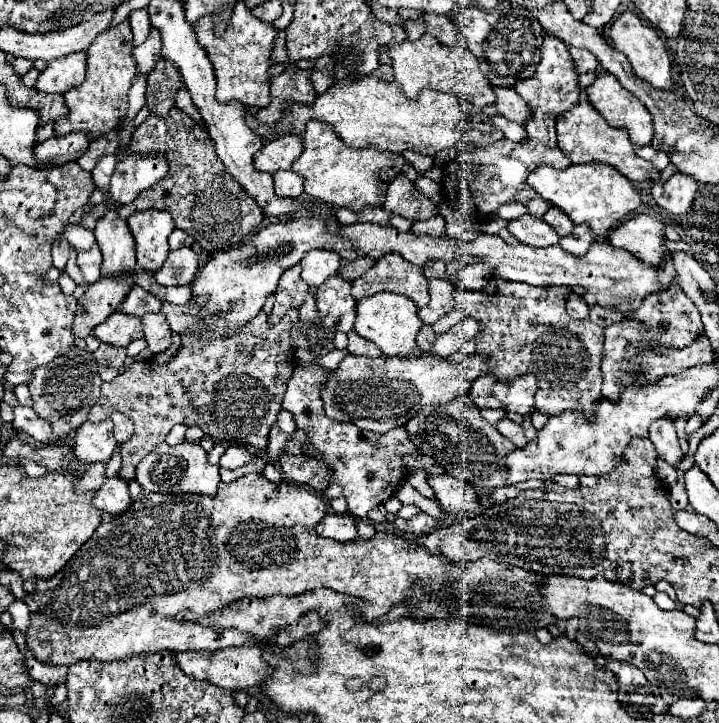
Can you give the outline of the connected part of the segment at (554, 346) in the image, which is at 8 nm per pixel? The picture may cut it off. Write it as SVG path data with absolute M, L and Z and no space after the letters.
M492 278L488 286L480 292L462 292L456 288L456 302L458 302L456 308L462 308L468 316L480 322L476 337L479 336L482 341L490 344L490 356L492 356L490 366L496 380L506 382L522 374L536 374L540 382L536 392L536 410L546 416L556 416L570 408L592 410L598 398L602 396L600 358L602 358L604 334L598 334L598 330L590 330L590 334L582 334L582 330L578 330L578 322L566 314L566 300L572 291L573 289L568 286L532 288L530 284L522 284L522 282L512 284L498 278Z

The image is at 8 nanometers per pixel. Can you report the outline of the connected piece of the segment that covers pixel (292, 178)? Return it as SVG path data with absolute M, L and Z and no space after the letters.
M292 170L274 174L274 190L282 198L300 198L304 194L304 178Z

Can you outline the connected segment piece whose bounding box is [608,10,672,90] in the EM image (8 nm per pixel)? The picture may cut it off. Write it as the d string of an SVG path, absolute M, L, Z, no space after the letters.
M630 10L618 14L616 20L612 20L612 24L610 24L608 36L610 36L614 48L628 58L628 62L638 78L642 78L644 82L652 84L654 88L662 88L662 90L668 90L672 86L672 72L670 72L670 60L668 60L666 46L664 46L662 38L656 34L656 30L650 30L636 14L632 14Z

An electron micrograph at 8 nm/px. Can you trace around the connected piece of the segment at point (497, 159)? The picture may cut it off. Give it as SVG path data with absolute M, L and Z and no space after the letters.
M546 34L544 36L544 42L540 46L540 62L536 66L536 72L526 78L526 80L518 80L514 90L522 96L522 100L528 104L530 108L530 118L524 122L524 128L526 128L526 138L522 142L510 142L508 138L500 138L496 140L490 148L480 148L480 146L470 146L468 150L464 150L462 156L458 156L456 160L452 160L450 164L446 164L444 168L444 176L442 176L442 188L446 194L452 194L454 192L460 192L458 196L466 196L472 206L478 210L480 218L492 218L498 210L498 206L506 204L506 202L522 202L529 209L529 213L535 217L541 218L552 207L552 204L547 200L544 200L539 194L537 194L528 184L526 184L526 176L538 168L538 166L554 166L558 170L564 170L570 160L566 160L566 156L562 154L562 150L558 150L558 144L556 144L556 120L558 116L564 114L564 110L570 110L572 106L576 106L580 102L580 88L578 88L578 72L574 70L574 62L570 58L570 46L566 46L562 40Z

